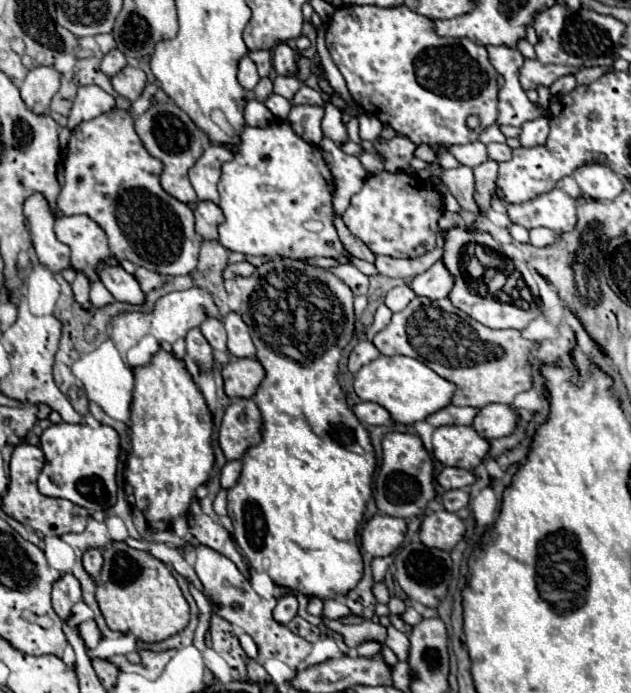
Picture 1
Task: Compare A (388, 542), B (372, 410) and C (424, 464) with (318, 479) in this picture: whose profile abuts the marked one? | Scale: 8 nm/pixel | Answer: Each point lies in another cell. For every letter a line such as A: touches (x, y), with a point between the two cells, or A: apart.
A: touches (358, 537)
B: touches (358, 419)
C: touches (373, 482)

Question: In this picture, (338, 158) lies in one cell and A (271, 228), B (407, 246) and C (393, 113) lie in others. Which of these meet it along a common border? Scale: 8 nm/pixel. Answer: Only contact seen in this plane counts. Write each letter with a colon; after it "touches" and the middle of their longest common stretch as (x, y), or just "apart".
A: touches (331, 175)
B: touches (354, 195)
C: apart

